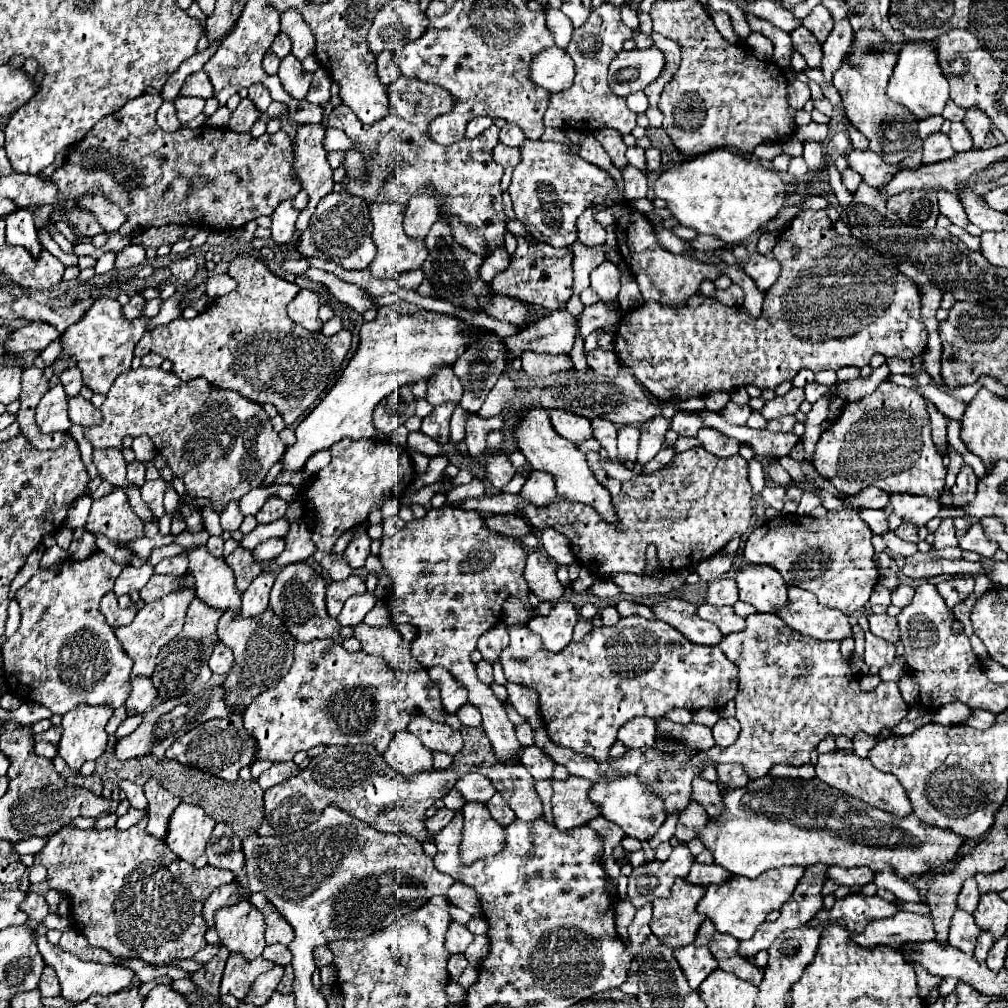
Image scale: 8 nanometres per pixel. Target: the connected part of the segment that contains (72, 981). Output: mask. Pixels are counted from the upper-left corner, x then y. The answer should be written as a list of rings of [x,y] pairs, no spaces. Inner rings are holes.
[[[36,935],[36,941],[38,941],[38,949],[44,957],[44,961],[48,965],[52,965],[58,973],[58,983],[60,983],[60,997],[66,999],[66,1001],[72,1001],[74,1005],[76,1003],[82,1003],[84,999],[88,999],[90,995],[110,995],[110,993],[118,993],[120,989],[124,989],[128,983],[132,983],[134,979],[134,971],[128,969],[128,967],[122,967],[122,965],[102,965],[102,963],[86,963],[82,959],[78,959],[76,955],[52,945],[46,937],[40,937]]]

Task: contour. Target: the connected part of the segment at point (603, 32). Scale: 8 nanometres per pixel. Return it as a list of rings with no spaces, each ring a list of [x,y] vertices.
[[[602,3],[598,9],[592,9],[588,21],[574,29],[572,41],[566,47],[566,53],[572,57],[576,65],[576,79],[574,85],[566,91],[554,93],[550,99],[550,107],[544,115],[546,127],[560,127],[560,129],[576,129],[576,131],[596,131],[598,127],[612,127],[622,135],[632,133],[636,127],[636,113],[626,107],[626,101],[612,93],[608,85],[608,65],[612,59],[622,51],[622,43],[632,39],[632,31],[620,19],[620,7],[610,3]]]

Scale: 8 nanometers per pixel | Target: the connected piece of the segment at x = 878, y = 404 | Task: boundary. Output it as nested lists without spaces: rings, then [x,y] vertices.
[[[890,381],[880,383],[874,393],[862,397],[860,401],[844,405],[840,417],[830,425],[830,429],[822,433],[816,445],[814,469],[824,479],[828,479],[836,487],[836,491],[844,495],[854,495],[864,487],[874,485],[888,493],[914,493],[938,499],[946,477],[942,457],[936,453],[936,447],[932,443],[926,399],[918,395],[914,389],[906,389]]]

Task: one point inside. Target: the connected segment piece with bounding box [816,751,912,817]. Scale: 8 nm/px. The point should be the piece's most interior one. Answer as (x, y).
(858, 777)

